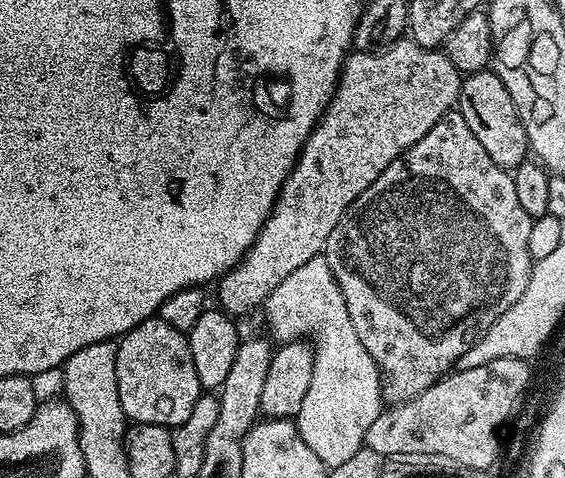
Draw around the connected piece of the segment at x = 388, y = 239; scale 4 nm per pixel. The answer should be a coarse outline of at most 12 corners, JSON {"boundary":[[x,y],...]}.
{"boundary":[[457,109],[326,242],[403,403],[528,289],[534,220]]}

